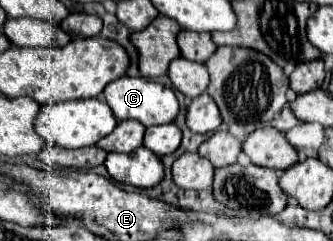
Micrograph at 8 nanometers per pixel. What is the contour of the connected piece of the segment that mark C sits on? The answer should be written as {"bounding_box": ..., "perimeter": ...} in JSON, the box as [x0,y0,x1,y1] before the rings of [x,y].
{"bounding_box":[104,75,180,127],"perimeter":[[[126,75],[126,77],[114,81],[110,87],[106,87],[104,97],[106,97],[106,103],[112,107],[112,113],[118,121],[136,119],[146,127],[174,123],[174,119],[180,111],[178,99],[176,99],[172,89],[168,89],[168,87],[156,83],[156,81],[146,81],[144,77],[128,77]]]}

